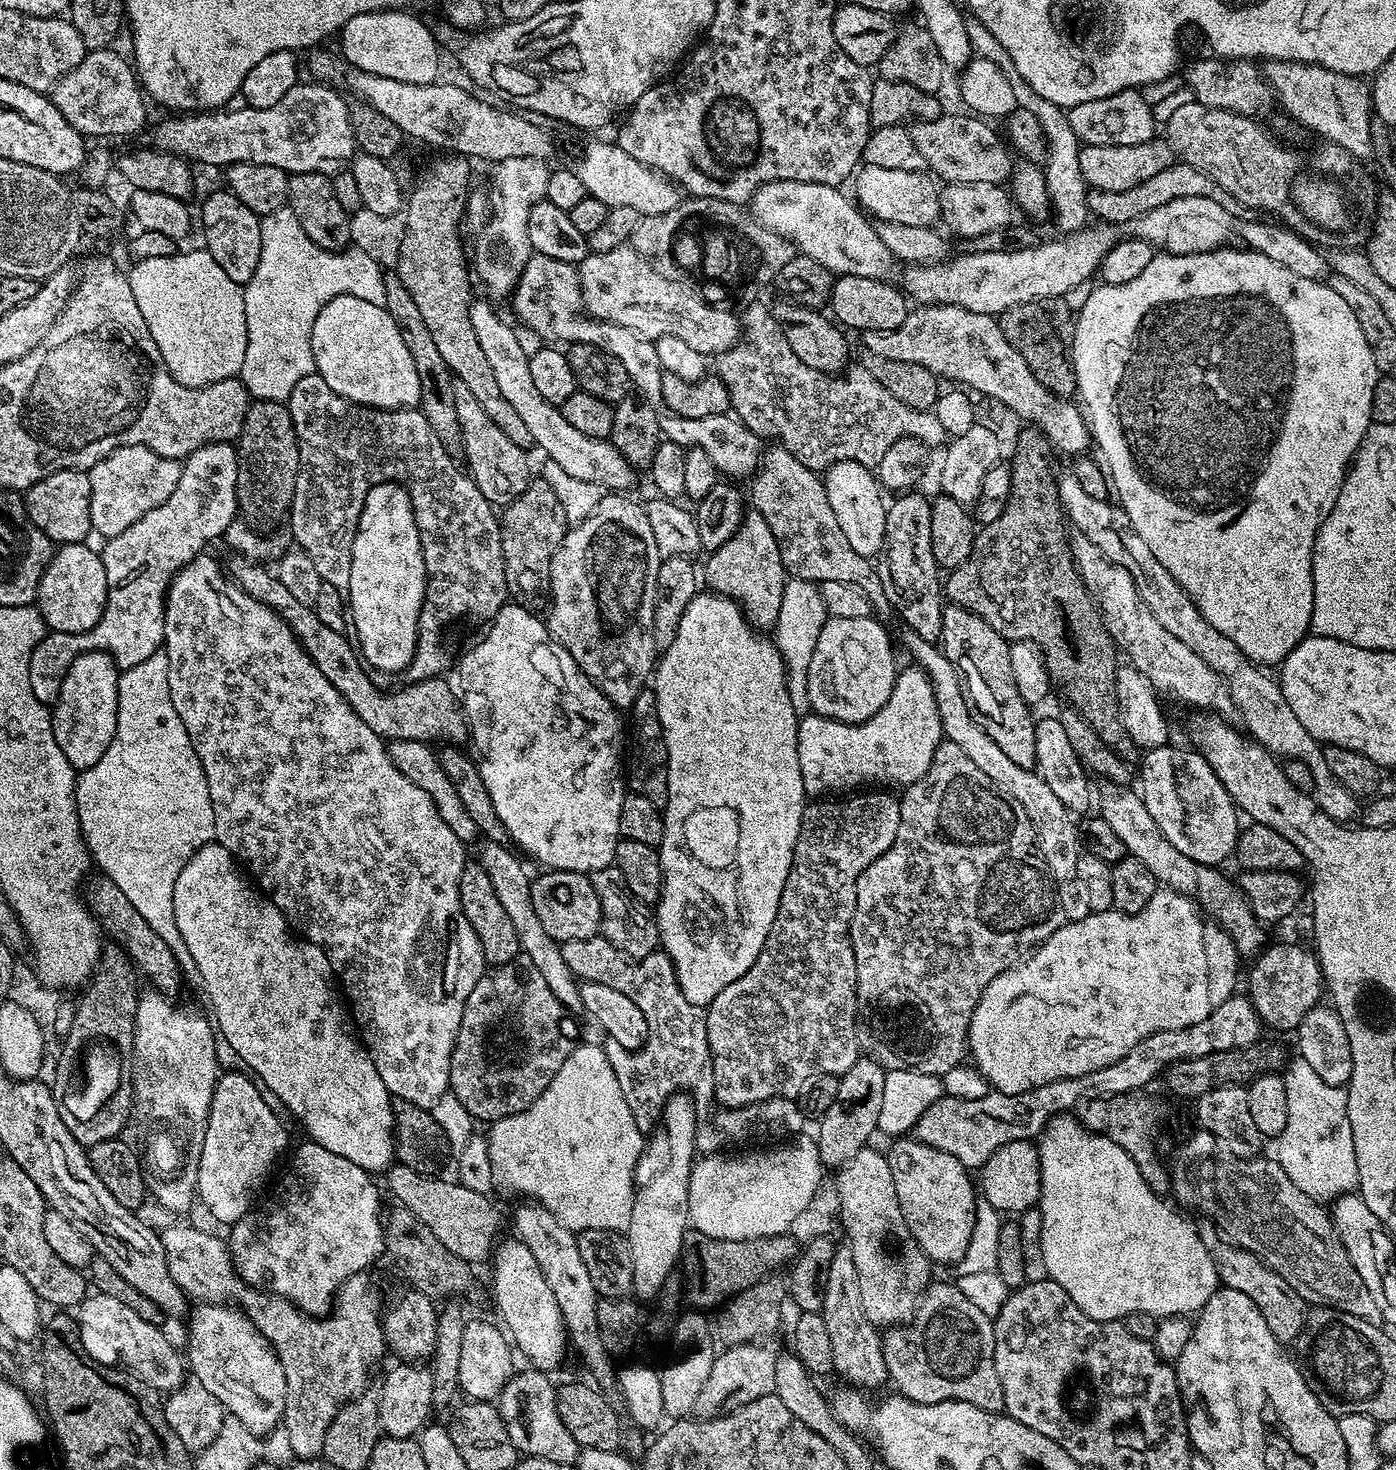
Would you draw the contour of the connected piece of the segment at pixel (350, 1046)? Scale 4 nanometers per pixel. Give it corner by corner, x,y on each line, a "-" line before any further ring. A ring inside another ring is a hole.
213,842
202,846
193,854
190,862
182,866
182,874
178,874
178,882
174,882
174,919
178,921
178,930
182,934
182,942
186,942
186,950
190,950
190,958
198,962
198,974
202,974
203,991
208,991
208,1000
212,1003
211,1015
214,1017
215,1027
223,1043
225,1040
232,1047
233,1054
245,1064
243,1067
249,1073
255,1074
259,1083
273,1097
276,1095
300,1119
301,1126
308,1131
307,1139
311,1143
326,1146
326,1150
331,1150
333,1154
342,1154
342,1158
350,1158
350,1162
354,1162
354,1166
362,1166
362,1170
373,1174
379,1174
380,1171
383,1173
393,1163
396,1154
394,1097
386,1090
386,1082
382,1082
382,1077
378,1075
367,1048
358,1039
350,1023
350,1012
334,983
330,962
318,945
293,934
288,919
272,905
272,901
267,896
261,893
259,887
250,883
249,877
243,871
236,872
236,868
238,869
238,864
230,854
230,850
226,850
226,846

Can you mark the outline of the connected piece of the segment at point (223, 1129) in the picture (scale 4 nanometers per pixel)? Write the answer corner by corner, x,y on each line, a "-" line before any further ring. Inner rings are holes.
228,1072
225,1076
223,1073
217,1079
208,1111
208,1125
204,1128
204,1141
198,1145
200,1158
196,1164
199,1203
201,1200
205,1210
225,1226
238,1223
253,1207
260,1183
267,1178
272,1163
288,1144
288,1132
276,1117
275,1110
268,1105
269,1097
251,1075
240,1072

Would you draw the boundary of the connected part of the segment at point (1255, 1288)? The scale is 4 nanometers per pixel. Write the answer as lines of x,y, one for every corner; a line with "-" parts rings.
1201,1223
1198,1231
1214,1262
1214,1270
1221,1285
1238,1290
1238,1294
1246,1294
1246,1298
1250,1298
1250,1302
1254,1302
1254,1306
1262,1310
1262,1318
1266,1318
1270,1334
1274,1334
1274,1338
1281,1344
1288,1346
1296,1341
1298,1334
1304,1329
1304,1319
1309,1313
1306,1301
1298,1294
1298,1290
1294,1290
1294,1286
1290,1286
1290,1282
1286,1282
1286,1278
1282,1278
1282,1274
1275,1272
1265,1260
1259,1260
1252,1252
1225,1239
1215,1224

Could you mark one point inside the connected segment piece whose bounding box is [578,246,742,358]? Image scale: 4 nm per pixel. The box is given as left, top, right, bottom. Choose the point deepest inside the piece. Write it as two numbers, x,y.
619,286

